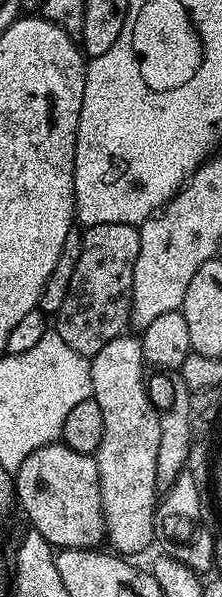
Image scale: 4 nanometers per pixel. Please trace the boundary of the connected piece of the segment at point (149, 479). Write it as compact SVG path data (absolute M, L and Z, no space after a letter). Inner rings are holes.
M130 335L117 336L90 360L92 399L104 414L104 436L96 453L102 517L106 523L104 536L108 544L110 540L109 547L126 558L134 558L137 552L155 543L154 517L160 496L156 486L160 422L146 392L148 372L142 358L141 339Z

